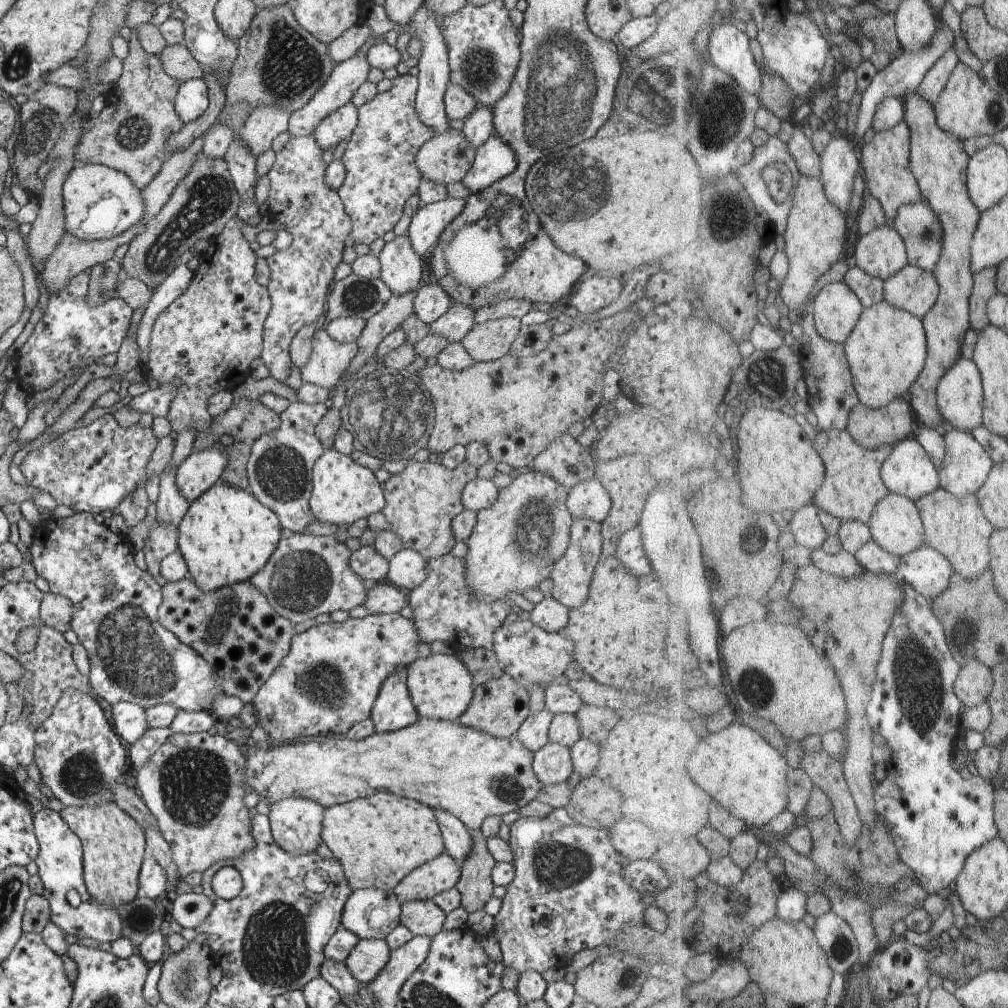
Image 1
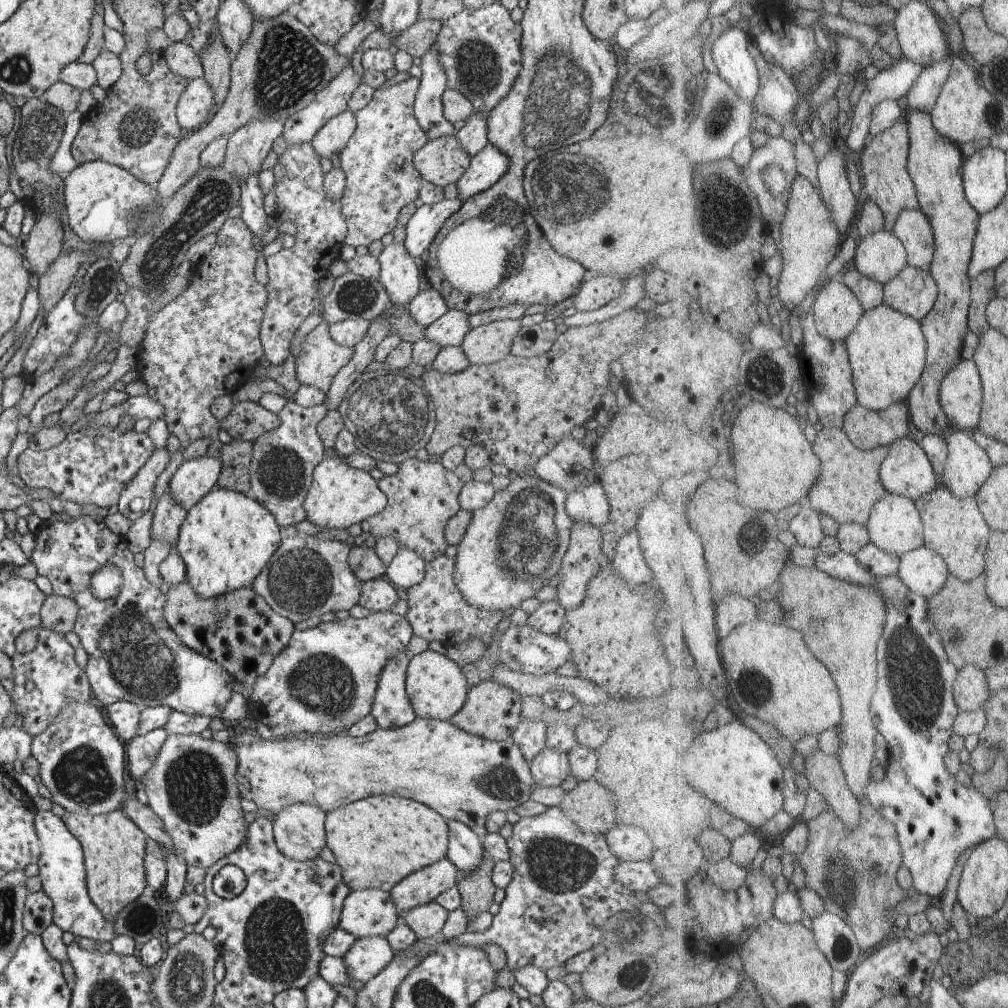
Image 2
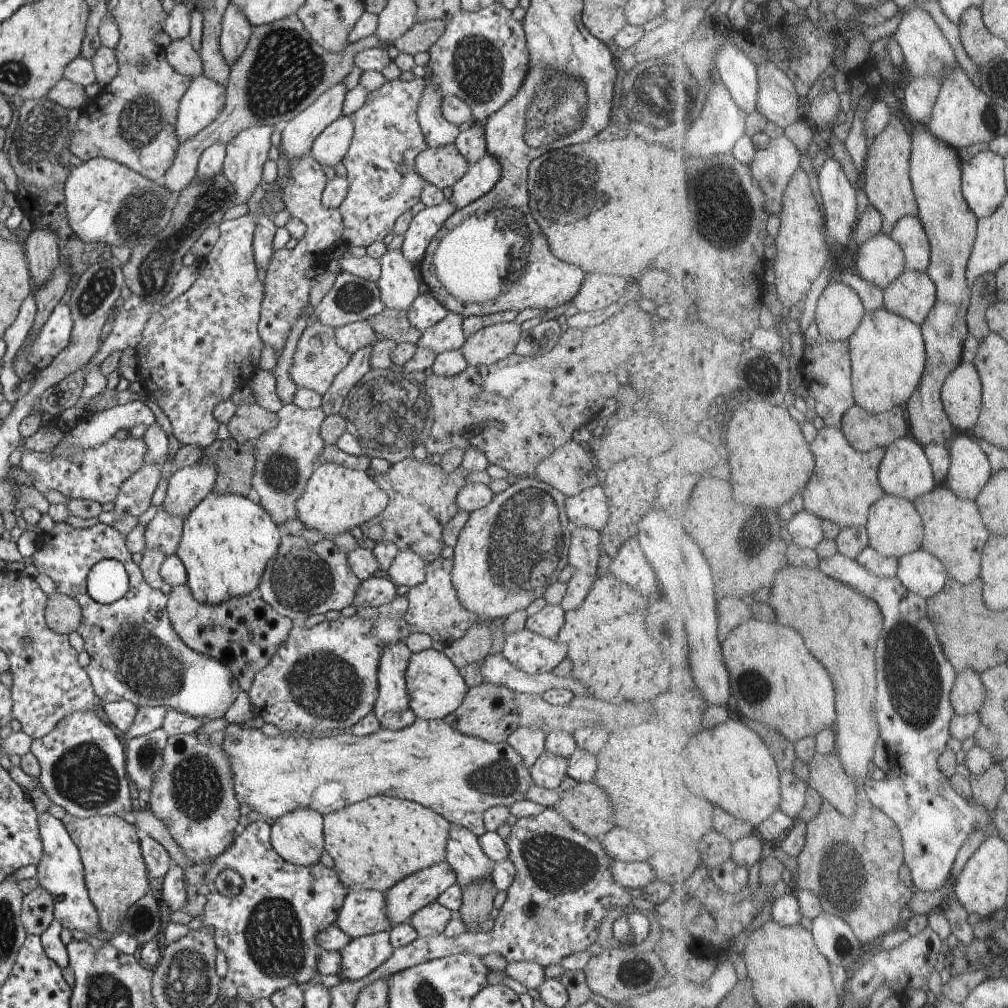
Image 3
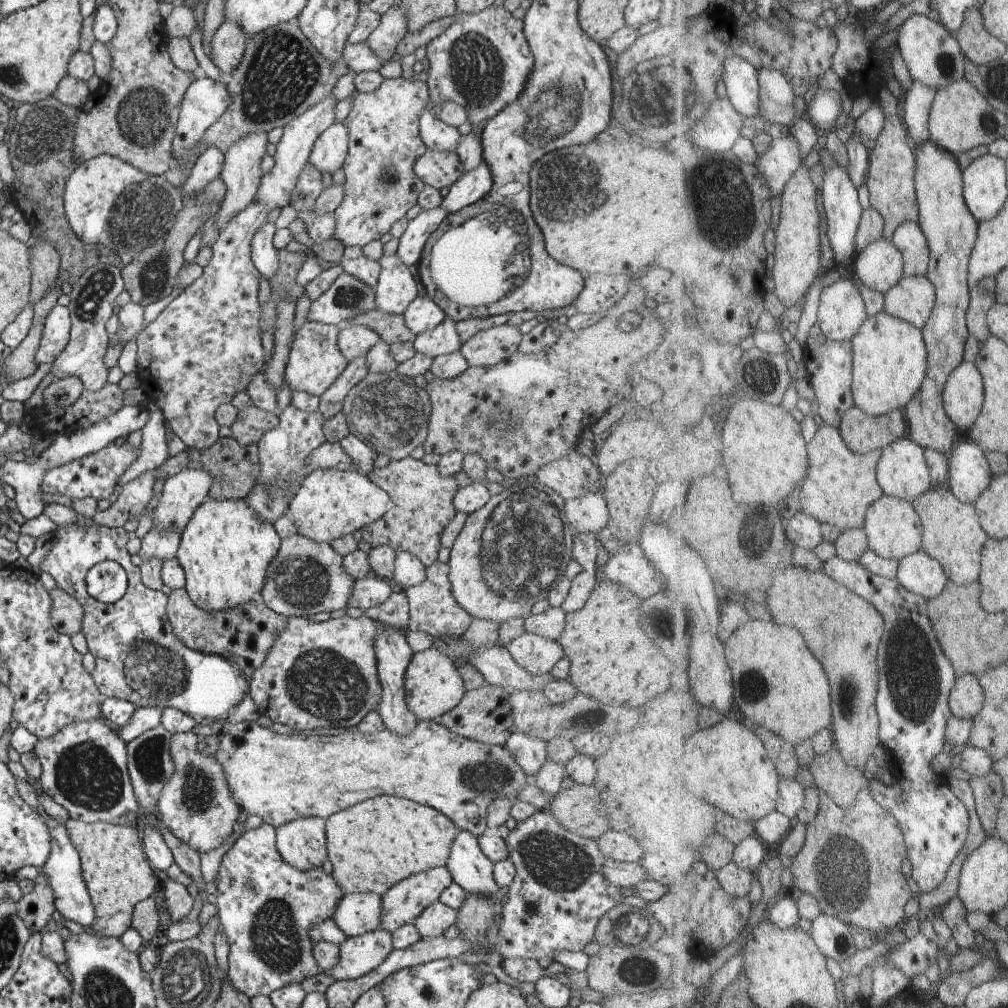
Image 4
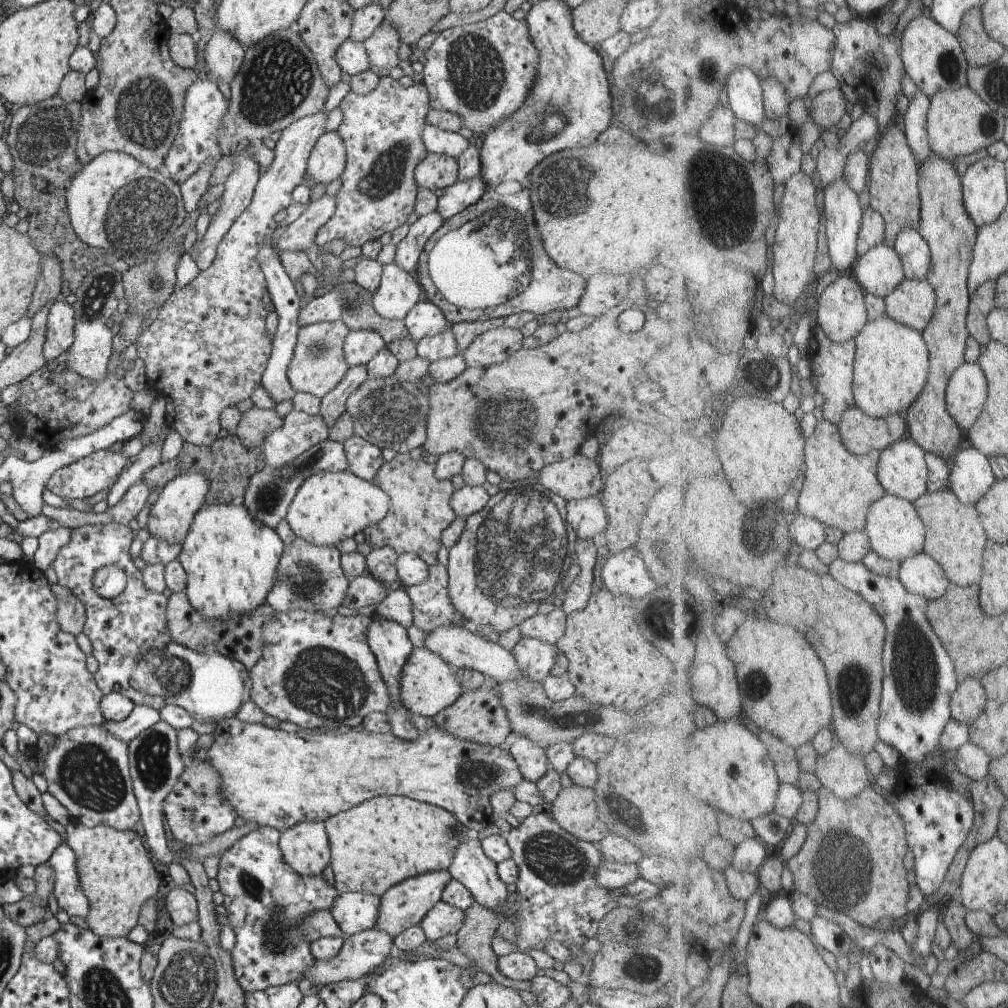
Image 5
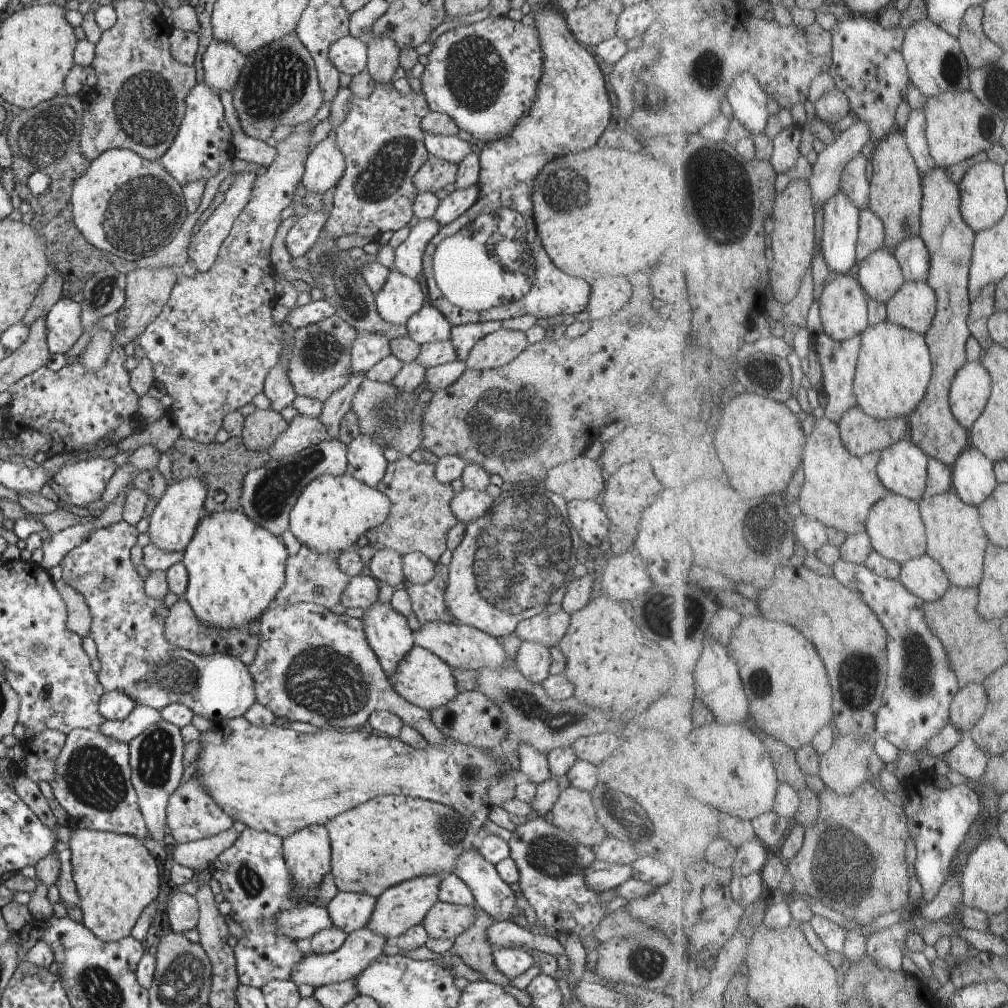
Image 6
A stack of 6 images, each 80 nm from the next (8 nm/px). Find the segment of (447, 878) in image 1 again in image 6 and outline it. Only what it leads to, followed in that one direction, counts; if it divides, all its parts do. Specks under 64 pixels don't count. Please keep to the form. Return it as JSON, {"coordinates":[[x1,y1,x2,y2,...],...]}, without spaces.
{"coordinates":[[438,875,414,877,413,879,387,888,376,898,374,910,365,927,387,940,388,938,398,938,409,928,420,925,426,913,436,904,436,901,438,901,439,884,441,880,442,876]]}

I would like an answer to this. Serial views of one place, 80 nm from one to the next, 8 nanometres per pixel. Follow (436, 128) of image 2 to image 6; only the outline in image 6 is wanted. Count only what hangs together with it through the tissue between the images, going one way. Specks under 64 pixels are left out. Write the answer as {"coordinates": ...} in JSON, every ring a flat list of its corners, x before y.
{"coordinates":[[433,135,424,137,426,150,436,158,454,163,458,166,471,152,470,143,457,135]]}

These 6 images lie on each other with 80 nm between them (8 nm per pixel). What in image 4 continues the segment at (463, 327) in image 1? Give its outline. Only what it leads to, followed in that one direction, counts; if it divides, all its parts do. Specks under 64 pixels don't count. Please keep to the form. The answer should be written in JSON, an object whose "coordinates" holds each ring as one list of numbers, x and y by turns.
{"coordinates":[[446,317,436,328,420,333,413,342,416,352,434,358,460,351,463,342,456,327,456,322]]}

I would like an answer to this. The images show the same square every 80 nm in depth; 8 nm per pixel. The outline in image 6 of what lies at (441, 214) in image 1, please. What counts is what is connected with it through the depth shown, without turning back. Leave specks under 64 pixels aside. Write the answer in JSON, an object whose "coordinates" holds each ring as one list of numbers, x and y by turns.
{"coordinates":[[432,218,419,221,408,238,395,249,395,261,392,270,411,279,420,276,423,271,423,254,426,245,436,236,441,226]]}

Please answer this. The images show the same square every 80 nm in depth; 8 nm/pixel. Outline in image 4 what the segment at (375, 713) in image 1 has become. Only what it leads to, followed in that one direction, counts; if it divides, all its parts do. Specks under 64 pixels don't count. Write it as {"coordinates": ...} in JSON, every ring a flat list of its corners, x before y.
{"coordinates":[[380,629,373,640,377,660,378,678,383,690,379,707,384,724,388,729,401,735,410,734,418,723,417,716,408,708,405,697,405,672,410,662,412,648,406,641,403,630]]}

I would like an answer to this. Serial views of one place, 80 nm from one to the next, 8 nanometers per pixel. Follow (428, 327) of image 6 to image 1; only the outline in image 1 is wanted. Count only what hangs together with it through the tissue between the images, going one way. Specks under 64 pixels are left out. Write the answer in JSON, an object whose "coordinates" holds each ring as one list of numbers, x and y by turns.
{"coordinates":[[434,281,428,286,419,288,413,300,413,312,418,320,432,324,438,320,451,306,453,300,438,282]]}

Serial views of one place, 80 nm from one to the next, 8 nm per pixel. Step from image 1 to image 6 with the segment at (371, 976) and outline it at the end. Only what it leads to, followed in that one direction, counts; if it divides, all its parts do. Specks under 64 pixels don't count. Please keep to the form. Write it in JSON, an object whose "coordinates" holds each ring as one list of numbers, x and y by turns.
{"coordinates":[[369,928,355,930,347,935,346,940,338,950,331,953,308,952,303,959,292,969,291,978,298,986,300,984,310,984,314,988,336,984,348,979,354,979,360,972,367,968,372,961,378,961,382,956,386,939]]}

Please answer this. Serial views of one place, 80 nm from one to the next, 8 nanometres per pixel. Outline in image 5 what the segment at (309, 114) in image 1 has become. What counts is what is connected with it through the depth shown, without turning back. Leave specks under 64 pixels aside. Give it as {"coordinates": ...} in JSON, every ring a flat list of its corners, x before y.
{"coordinates":[[320,111,315,115,298,119,283,130,282,136,276,142,272,164,261,172,255,186,255,191,252,193,252,200,249,202,248,208,246,208,246,210,236,218,232,223,232,226,228,229,228,232,224,235,224,238,220,241,212,264,206,270,200,271,199,274,189,282,189,284,184,287,176,286,173,293,170,295,170,298,168,298,162,308,160,308,158,313,156,313,156,319,152,324,150,324,149,328,143,330,141,335,137,338,135,344,137,346,137,356,142,358,145,362,148,389,155,389,156,398,167,398,166,424,172,431,178,432,184,442,189,442,201,447,212,445,213,442,218,439,218,432,220,432,221,429,219,416,222,414,223,410,228,407,236,407,236,404,238,404,240,400,246,400,246,398,249,398,251,394,261,386,261,380,273,349,273,338,270,337,268,335,268,331,266,331,266,317,269,312,266,311,264,303,262,303,262,298,264,298,264,294,268,291,267,278,265,277,263,270,260,268,257,254,259,253,260,247,265,242,265,238,271,237,278,226,278,223,276,222,276,213,280,212,283,208,288,208,288,206,294,202,292,191,296,186,303,182,303,179,307,174,307,160,309,154,314,148,316,141,325,133,324,127,327,116,328,113]]}

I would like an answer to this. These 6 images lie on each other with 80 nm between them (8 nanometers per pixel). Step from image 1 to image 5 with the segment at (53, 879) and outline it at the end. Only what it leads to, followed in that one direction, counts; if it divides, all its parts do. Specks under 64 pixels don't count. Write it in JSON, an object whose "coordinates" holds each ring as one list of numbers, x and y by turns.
{"coordinates":[[65,840,52,853,47,863,55,872,53,893,58,898,59,908,64,909,69,916,85,918,89,909,89,900,80,886,74,851]]}

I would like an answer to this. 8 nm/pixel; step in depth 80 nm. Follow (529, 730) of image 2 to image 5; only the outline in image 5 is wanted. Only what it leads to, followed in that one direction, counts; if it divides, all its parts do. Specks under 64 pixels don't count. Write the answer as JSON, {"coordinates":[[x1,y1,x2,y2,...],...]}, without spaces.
{"coordinates":[[518,738,510,748,511,755,518,763,520,774,527,781,537,783,550,768,547,754,529,738]]}

